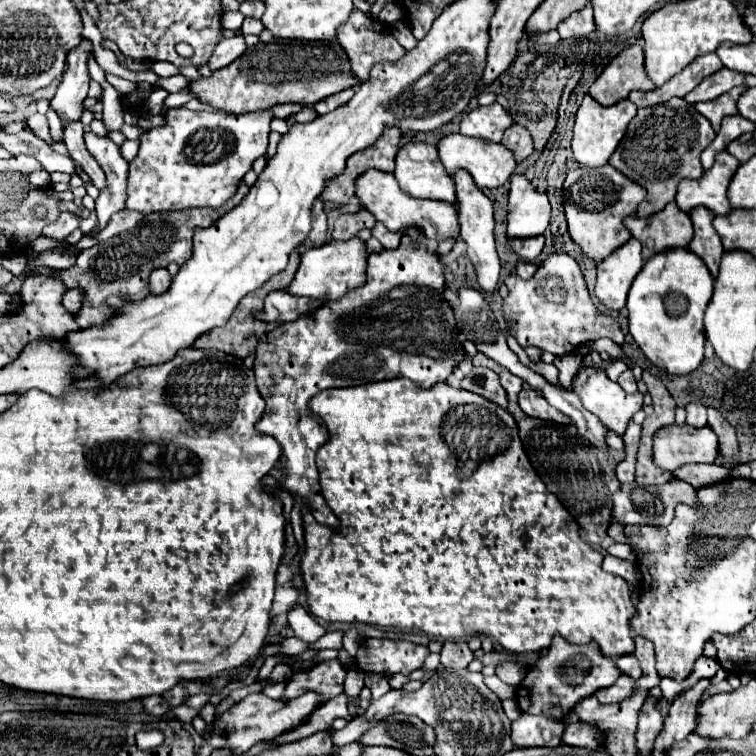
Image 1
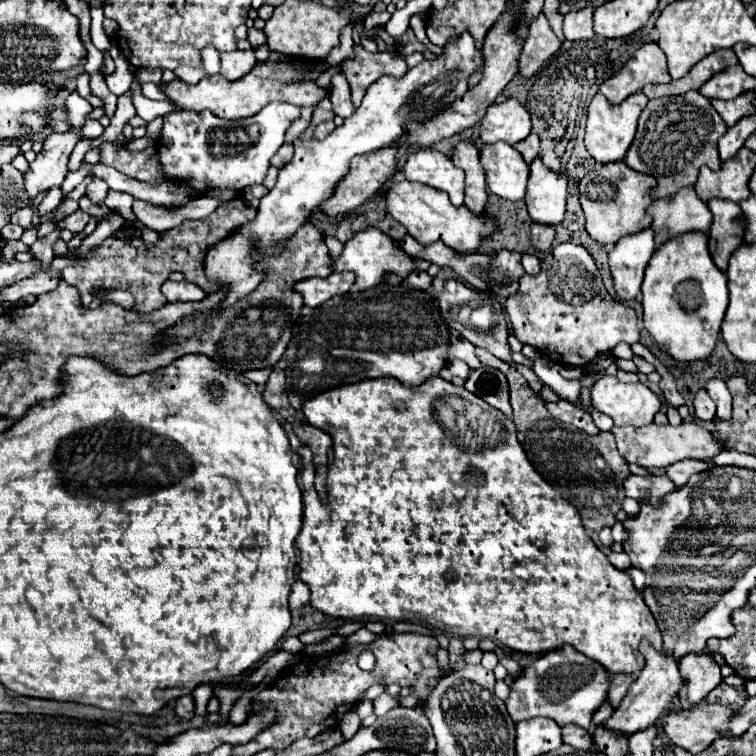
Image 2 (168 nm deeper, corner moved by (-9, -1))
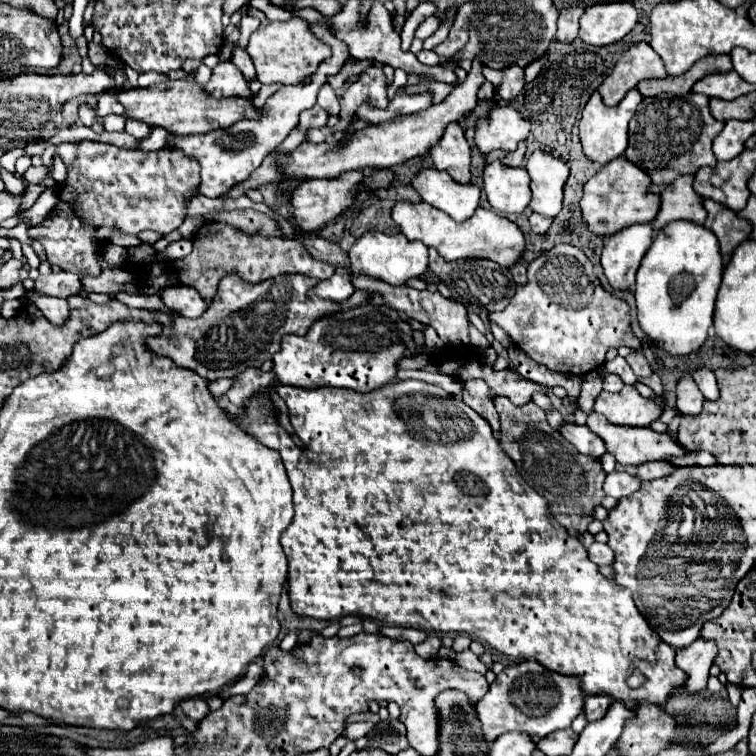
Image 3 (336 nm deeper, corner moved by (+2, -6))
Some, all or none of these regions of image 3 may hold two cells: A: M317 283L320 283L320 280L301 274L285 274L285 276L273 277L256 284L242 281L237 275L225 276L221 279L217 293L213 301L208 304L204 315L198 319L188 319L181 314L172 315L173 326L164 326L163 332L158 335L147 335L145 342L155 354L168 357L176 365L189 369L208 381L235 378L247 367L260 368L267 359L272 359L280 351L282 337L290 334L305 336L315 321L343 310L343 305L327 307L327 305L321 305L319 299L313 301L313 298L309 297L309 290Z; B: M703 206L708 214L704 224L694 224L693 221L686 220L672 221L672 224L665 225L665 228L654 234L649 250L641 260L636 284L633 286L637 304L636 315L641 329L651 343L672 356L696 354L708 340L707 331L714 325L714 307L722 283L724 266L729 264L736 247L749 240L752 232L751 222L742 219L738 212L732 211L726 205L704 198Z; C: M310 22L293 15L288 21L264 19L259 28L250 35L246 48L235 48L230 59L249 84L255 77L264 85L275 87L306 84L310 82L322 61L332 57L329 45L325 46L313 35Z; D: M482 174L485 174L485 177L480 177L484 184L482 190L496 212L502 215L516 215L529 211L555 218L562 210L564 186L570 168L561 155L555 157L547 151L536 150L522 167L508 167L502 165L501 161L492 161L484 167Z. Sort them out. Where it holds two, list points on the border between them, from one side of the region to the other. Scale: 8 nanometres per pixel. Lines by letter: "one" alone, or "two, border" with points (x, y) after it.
A: one
B: two, border (703, 226), (706, 226), (716, 237), (721, 260), (724, 265)
C: two, border (246, 48), (245, 51), (252, 61), (256, 76)
D: two, border (525, 165), (529, 176), (531, 192), (531, 198), (528, 202), (529, 210)

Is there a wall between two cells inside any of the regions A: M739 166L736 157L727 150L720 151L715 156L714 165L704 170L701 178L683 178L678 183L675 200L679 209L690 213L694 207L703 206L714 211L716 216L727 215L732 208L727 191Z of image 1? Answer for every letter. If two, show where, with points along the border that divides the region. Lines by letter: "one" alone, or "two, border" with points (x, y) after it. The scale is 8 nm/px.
A: one

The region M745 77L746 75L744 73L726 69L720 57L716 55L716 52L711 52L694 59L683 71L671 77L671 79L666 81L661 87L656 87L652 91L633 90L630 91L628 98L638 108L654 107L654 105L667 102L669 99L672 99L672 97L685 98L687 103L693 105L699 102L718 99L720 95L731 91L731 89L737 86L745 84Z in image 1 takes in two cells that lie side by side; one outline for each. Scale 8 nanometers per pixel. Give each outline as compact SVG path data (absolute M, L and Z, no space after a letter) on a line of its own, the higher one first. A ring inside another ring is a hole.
M716 52L706 53L689 63L683 71L666 81L661 87L652 91L630 91L628 98L638 108L654 107L654 105L667 102L672 97L684 98L693 91L703 79L722 69L723 62Z
M722 66L720 71L716 71L715 74L706 77L693 89L690 93L685 95L687 103L695 104L699 102L712 101L712 99L718 99L720 95L731 91L737 86L745 84L744 73L737 71L731 71Z

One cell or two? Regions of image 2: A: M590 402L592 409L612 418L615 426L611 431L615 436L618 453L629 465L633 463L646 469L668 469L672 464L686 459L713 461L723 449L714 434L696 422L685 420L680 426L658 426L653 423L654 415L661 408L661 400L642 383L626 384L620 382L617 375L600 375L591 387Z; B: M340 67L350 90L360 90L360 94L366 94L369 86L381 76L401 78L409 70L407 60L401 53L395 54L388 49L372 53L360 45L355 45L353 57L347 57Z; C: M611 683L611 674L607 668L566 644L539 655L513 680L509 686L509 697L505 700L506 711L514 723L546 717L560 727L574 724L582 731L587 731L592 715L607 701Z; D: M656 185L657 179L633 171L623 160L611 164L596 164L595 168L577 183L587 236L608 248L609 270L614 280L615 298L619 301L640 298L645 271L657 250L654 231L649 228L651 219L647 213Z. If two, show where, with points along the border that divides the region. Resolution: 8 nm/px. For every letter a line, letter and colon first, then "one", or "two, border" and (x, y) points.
A: two, border (653, 423), (640, 427), (615, 425)
B: one
C: one
D: two, border (648, 228), (634, 234), (625, 235), (608, 248)

